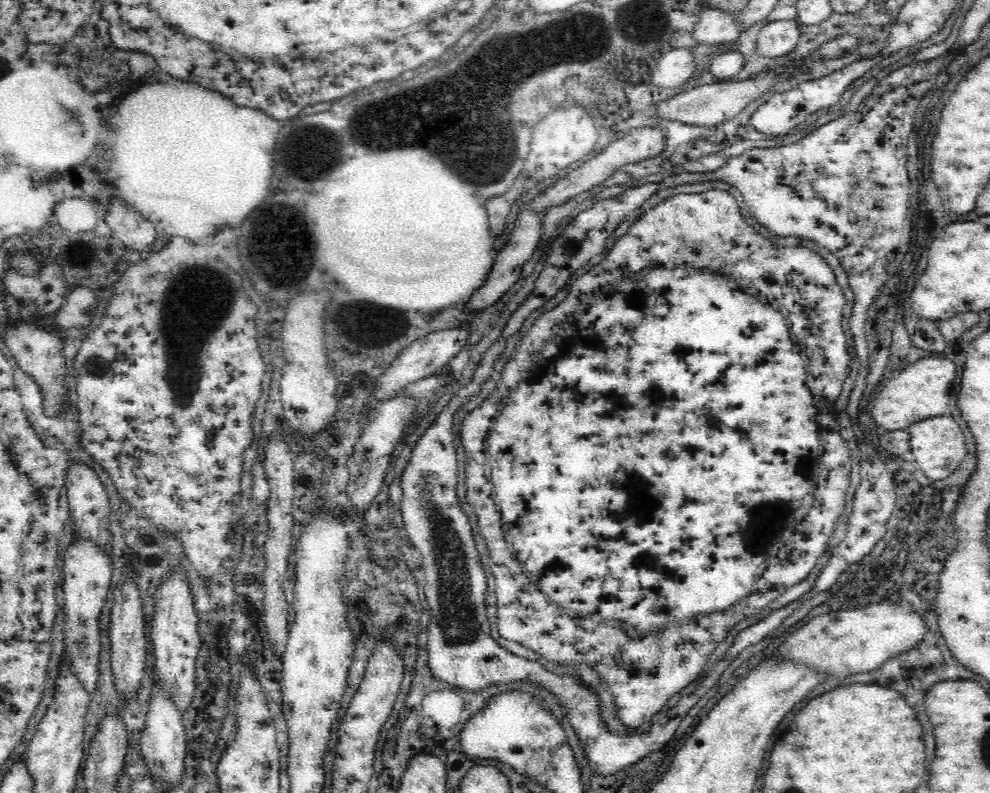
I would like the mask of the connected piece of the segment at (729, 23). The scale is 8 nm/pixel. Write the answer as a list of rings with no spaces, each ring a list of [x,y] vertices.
[[[708,9],[700,15],[692,35],[697,46],[702,46],[734,41],[742,31],[744,27],[736,19],[736,13]]]

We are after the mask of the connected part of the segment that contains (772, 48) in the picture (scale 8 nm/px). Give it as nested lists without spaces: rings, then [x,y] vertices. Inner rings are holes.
[[[798,18],[777,20],[763,26],[756,40],[756,54],[777,57],[792,52],[799,42],[800,29]]]

